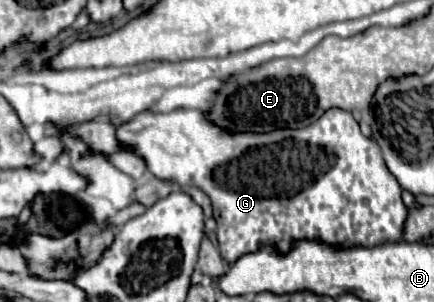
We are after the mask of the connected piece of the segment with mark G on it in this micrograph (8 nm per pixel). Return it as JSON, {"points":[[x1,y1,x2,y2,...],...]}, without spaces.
{"points":[[192,85,174,87,150,109,120,125,116,137,122,145,132,145,134,153,146,161,148,171,156,177,176,181,184,189,198,187,210,197,214,219,218,223,218,249,228,265,264,245,274,245,278,253,286,253,302,239,318,239,318,243,334,243,334,247,354,247,354,243,358,243,358,247,376,247,378,243,400,241,400,229,406,221,406,205,400,197,400,185,394,175,386,171,380,147,362,135,352,113,330,109,304,129,270,131,262,135,230,135,230,131,222,131,222,127,214,127,214,123,206,119,206,111,214,100,212,91,208,103,202,89,196,91]]}

